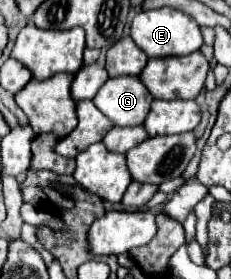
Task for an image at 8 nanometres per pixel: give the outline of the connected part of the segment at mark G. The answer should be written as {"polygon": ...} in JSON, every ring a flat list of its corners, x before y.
{"polygon":[[139,77,109,79,93,99,101,113,105,113,109,121,119,127,143,125,151,101,153,97]]}

